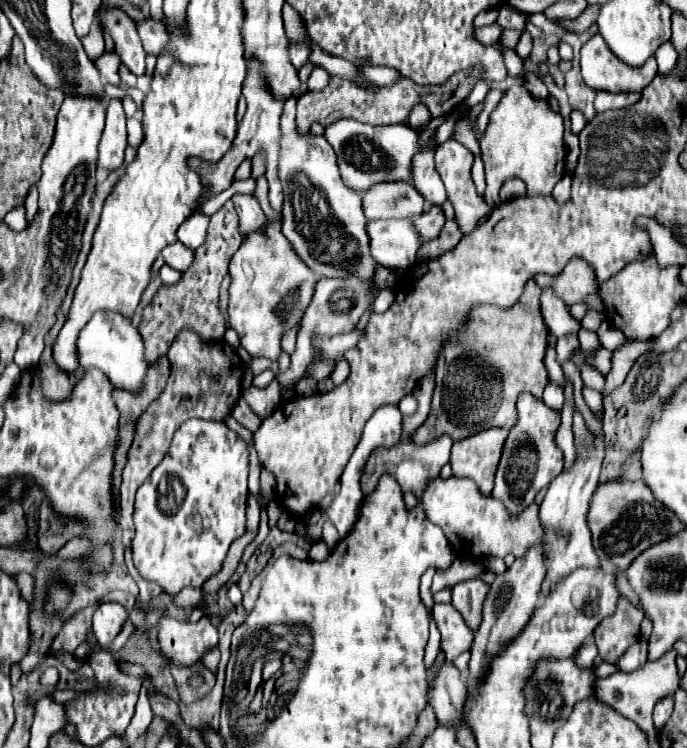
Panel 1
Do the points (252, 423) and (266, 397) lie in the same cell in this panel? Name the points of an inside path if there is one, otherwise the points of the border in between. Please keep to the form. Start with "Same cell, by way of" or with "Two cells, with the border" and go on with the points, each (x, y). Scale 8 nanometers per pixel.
Two cells, with the border (242, 397), (245, 399), (251, 410), (253, 410), (253, 412), (262, 420)

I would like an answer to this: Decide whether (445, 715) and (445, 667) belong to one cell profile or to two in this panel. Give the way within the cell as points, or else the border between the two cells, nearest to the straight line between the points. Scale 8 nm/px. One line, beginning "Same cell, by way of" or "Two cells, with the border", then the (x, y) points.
Same cell, by way of (442, 693)

